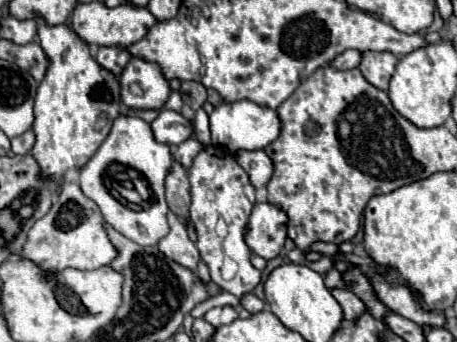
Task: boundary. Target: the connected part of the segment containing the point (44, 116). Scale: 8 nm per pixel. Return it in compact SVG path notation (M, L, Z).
M37 18L39 38L45 38L45 54L49 68L37 88L35 98L35 144L31 156L39 162L39 176L59 182L65 180L69 168L81 170L91 154L107 138L113 120L119 116L119 80L103 70L89 52L89 46L75 36L67 24L47 26Z

